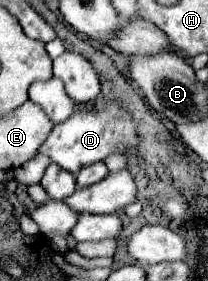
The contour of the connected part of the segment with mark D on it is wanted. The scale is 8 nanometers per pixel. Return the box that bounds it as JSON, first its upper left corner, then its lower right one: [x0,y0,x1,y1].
[39,103,137,173]

